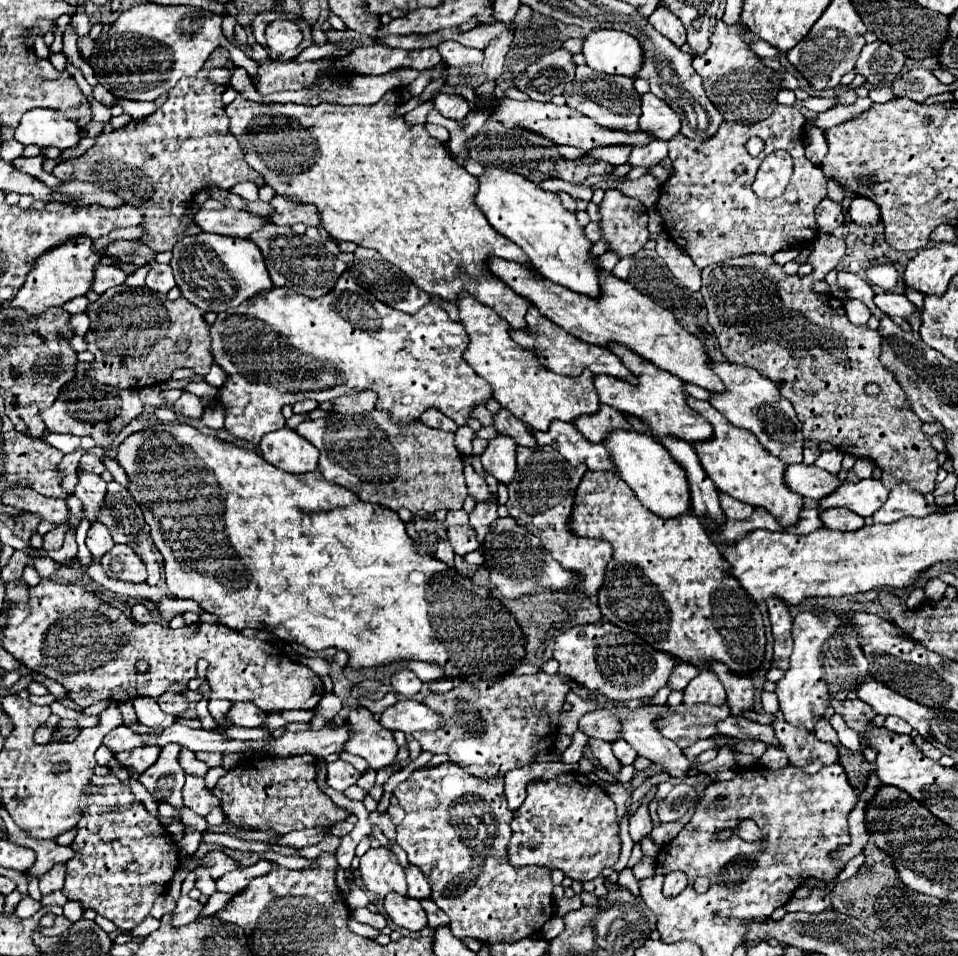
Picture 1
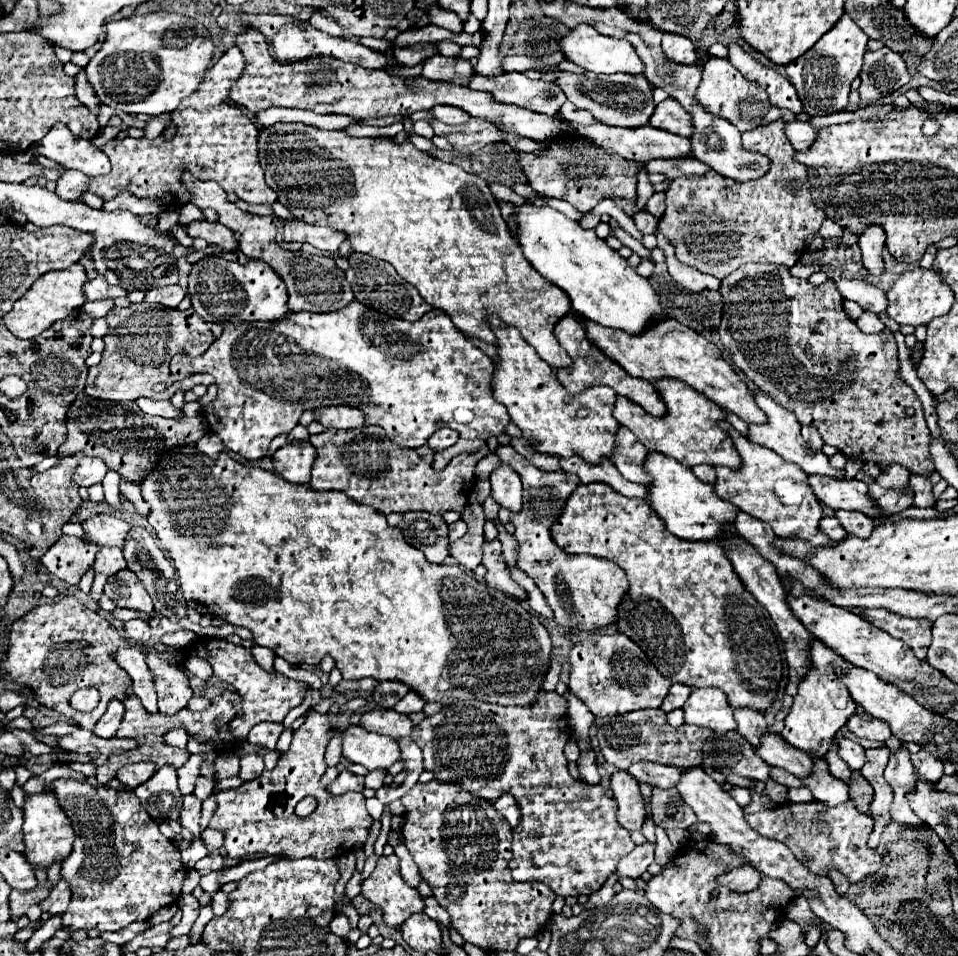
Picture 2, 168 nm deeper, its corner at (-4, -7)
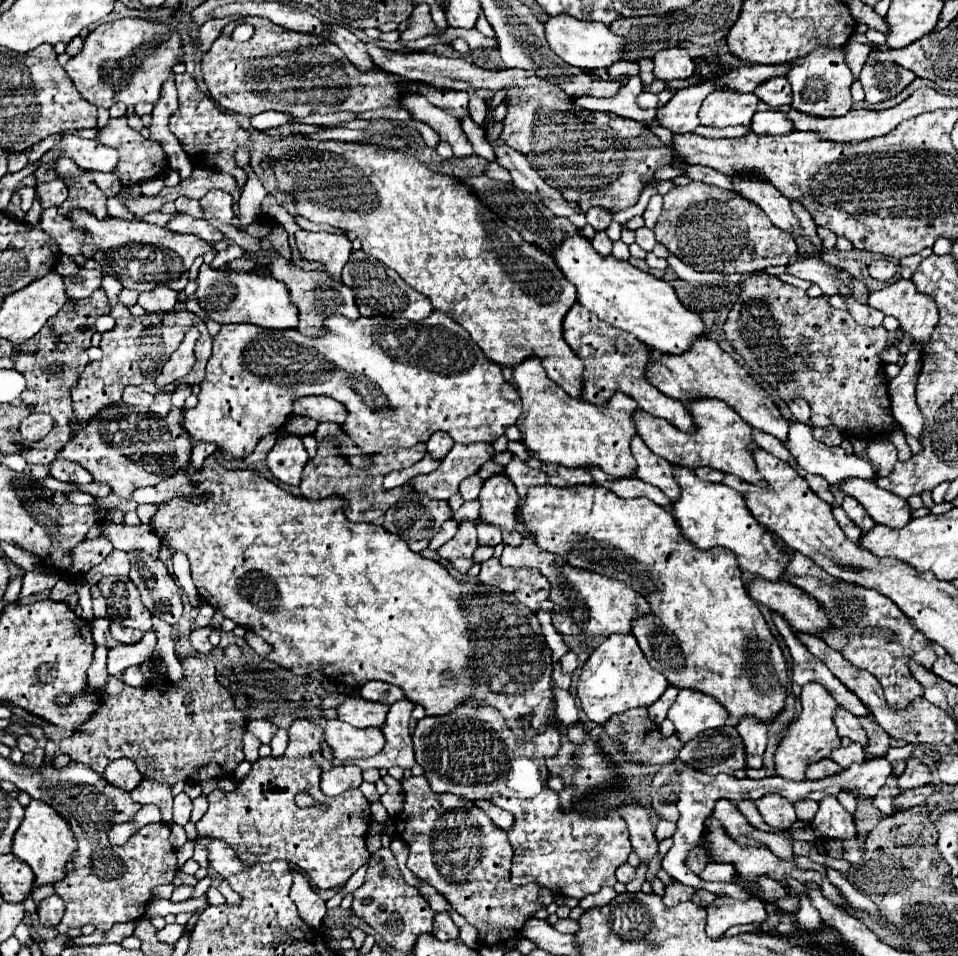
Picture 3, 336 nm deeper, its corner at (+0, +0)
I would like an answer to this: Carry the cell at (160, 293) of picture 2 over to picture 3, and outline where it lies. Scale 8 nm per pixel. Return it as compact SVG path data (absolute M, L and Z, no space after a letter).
M156 286L154 290L148 292L140 292L138 296L138 304L146 310L146 312L158 312L158 310L172 310L178 302L178 292L166 286Z

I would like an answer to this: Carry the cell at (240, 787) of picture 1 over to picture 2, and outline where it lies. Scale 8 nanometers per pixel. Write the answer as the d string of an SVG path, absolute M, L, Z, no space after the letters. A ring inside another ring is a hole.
M310 711L306 723L300 729L293 731L293 739L290 749L280 757L276 767L271 771L264 770L261 776L254 781L245 782L240 789L228 789L218 791L214 797L218 801L218 809L214 817L210 819L210 829L224 833L224 849L226 855L232 859L262 859L262 857L286 857L286 859L302 859L302 857L314 857L314 859L336 859L346 853L350 853L356 847L362 847L368 839L370 827L374 819L368 815L364 805L362 793L348 793L334 797L330 795L322 785L320 777L326 770L325 751L330 735L332 723L328 721L326 713ZM314 795L318 799L318 809L310 817L296 817L294 807L302 797Z

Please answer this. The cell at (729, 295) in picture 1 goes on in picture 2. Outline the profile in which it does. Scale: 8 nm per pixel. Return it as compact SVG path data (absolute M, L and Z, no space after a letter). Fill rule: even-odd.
M742 265L740 269L736 269L736 273L730 273L726 279L722 279L722 287L720 293L724 297L724 313L722 313L722 323L720 323L720 339L724 343L724 347L730 351L734 365L742 371L742 375L748 379L750 385L758 387L760 391L764 391L768 397L772 397L778 405L782 405L784 409L792 411L798 421L802 425L816 425L824 443L838 447L840 453L844 453L850 459L856 461L876 461L880 469L884 469L890 463L900 463L904 465L910 473L918 473L924 477L930 477L930 473L934 471L934 463L932 457L928 453L930 449L930 429L926 427L926 419L924 419L924 411L922 405L916 397L916 393L912 391L912 387L908 387L904 381L898 379L898 351L896 351L896 339L894 333L890 329L886 329L884 333L876 333L876 335L866 335L862 333L856 323L852 319L848 319L848 315L842 309L842 297L840 293L836 293L836 283L832 279L828 279L824 285L814 287L810 285L806 279L796 279L788 273L788 269L780 267L780 265ZM806 353L812 353L812 357L808 357ZM912 407L916 413L910 417L906 415L906 409Z

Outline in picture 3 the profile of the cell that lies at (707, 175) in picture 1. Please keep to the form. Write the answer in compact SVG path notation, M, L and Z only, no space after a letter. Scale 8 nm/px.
M690 182L686 186L674 186L664 196L664 208L654 228L656 240L664 244L674 256L678 256L684 264L694 268L696 272L752 272L752 270L766 270L770 266L790 264L790 258L796 256L798 246L792 240L790 234L784 234L784 230L776 230L772 222L768 222L768 216L764 210L760 210L754 202L742 198L734 190L722 190L712 184L704 182Z

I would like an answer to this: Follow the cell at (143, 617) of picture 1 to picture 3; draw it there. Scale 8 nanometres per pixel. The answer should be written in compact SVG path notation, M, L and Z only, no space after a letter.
M112 622L110 624L110 632L122 644L134 644L134 642L138 642L142 638L140 630L132 630L128 626L120 626L120 622Z

